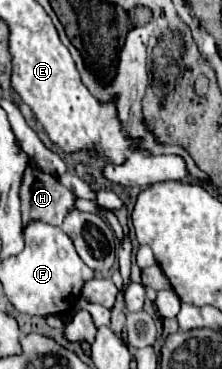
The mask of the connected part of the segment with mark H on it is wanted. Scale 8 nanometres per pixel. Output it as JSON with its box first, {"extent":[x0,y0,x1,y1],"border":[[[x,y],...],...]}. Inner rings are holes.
{"extent":[20,165,76,227],"border":[[[28,165],[20,185],[22,201],[22,225],[28,227],[36,221],[50,225],[62,225],[64,217],[74,209],[76,195],[60,185],[58,177],[42,173],[34,165]]]}

